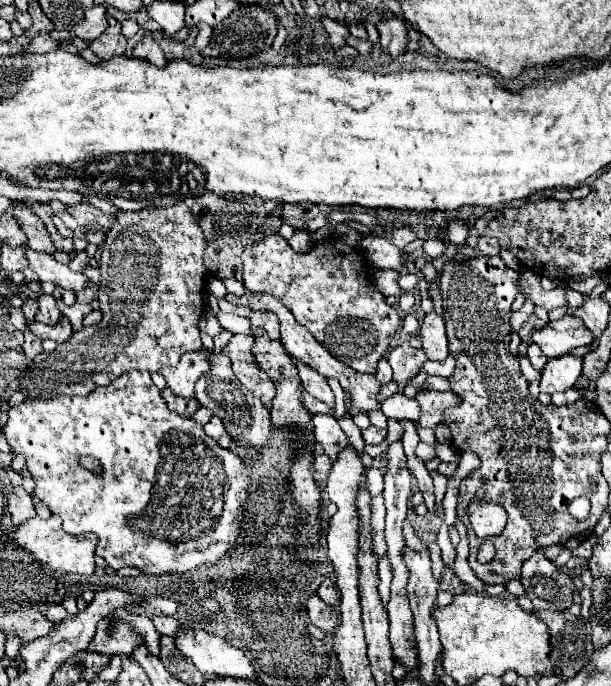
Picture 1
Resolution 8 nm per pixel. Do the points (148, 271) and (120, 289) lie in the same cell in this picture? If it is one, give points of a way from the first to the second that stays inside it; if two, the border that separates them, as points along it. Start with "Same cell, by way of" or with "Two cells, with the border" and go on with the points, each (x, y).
Same cell, by way of (116, 283)

